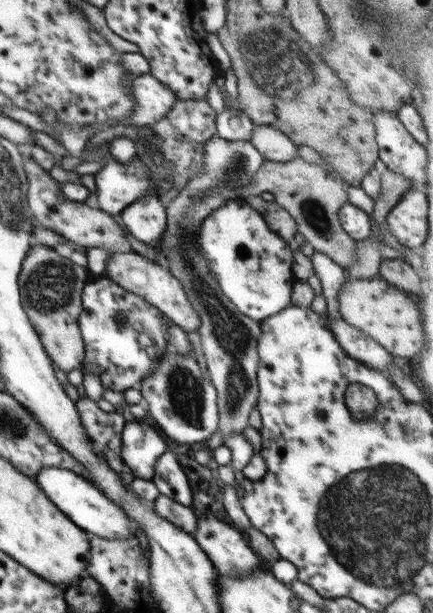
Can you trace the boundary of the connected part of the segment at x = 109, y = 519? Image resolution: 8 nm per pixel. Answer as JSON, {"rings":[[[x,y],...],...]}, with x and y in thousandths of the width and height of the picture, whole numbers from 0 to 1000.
{"rings":[[[118,762],[99,763],[81,778],[81,788],[99,798],[99,804],[127,825],[206,873],[226,873],[242,879],[296,879],[312,863],[291,834],[282,827],[270,827],[261,817],[252,817],[206,781],[155,765]]]}

